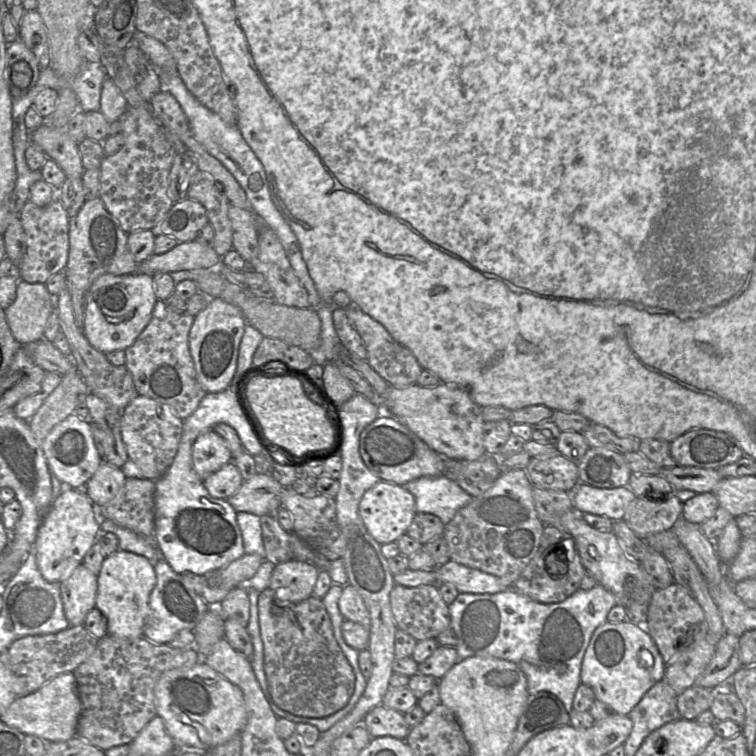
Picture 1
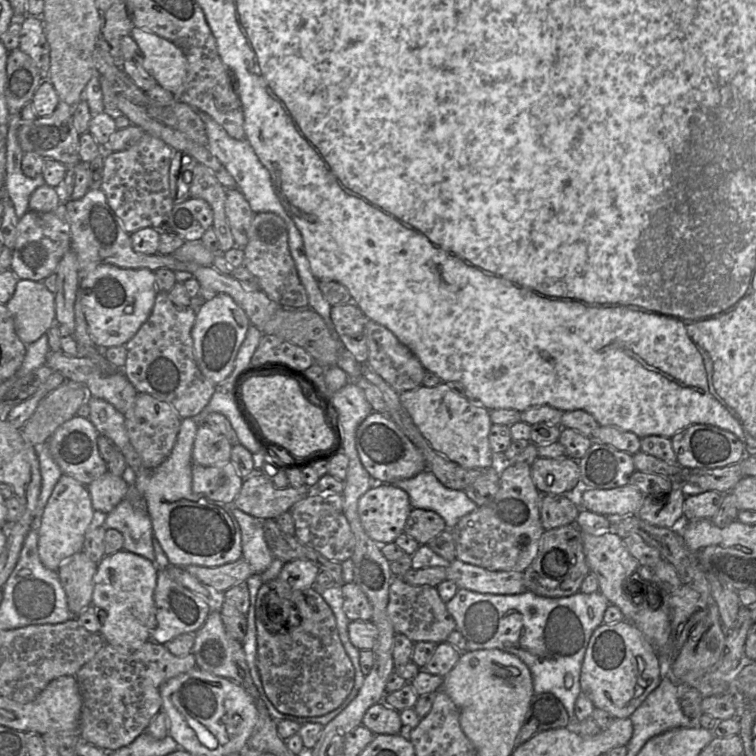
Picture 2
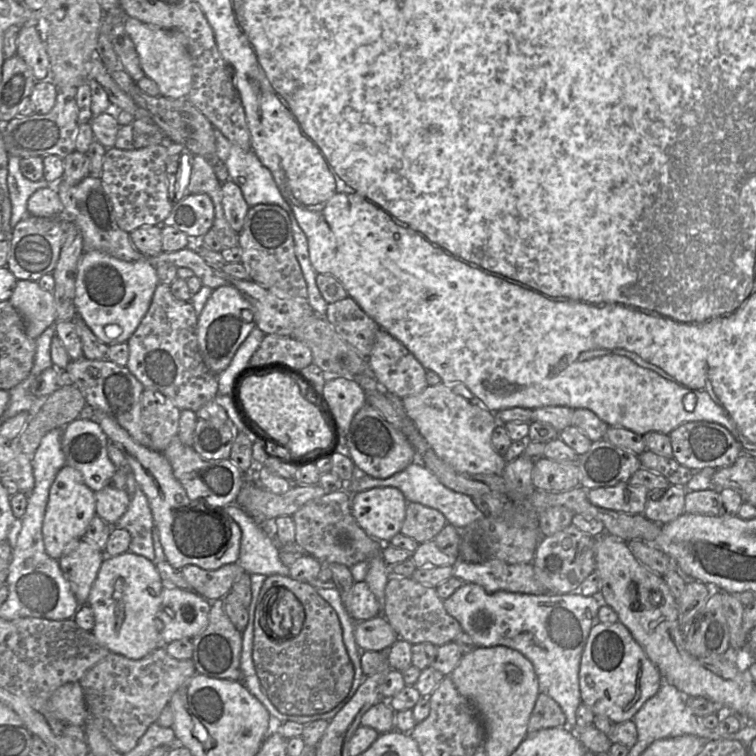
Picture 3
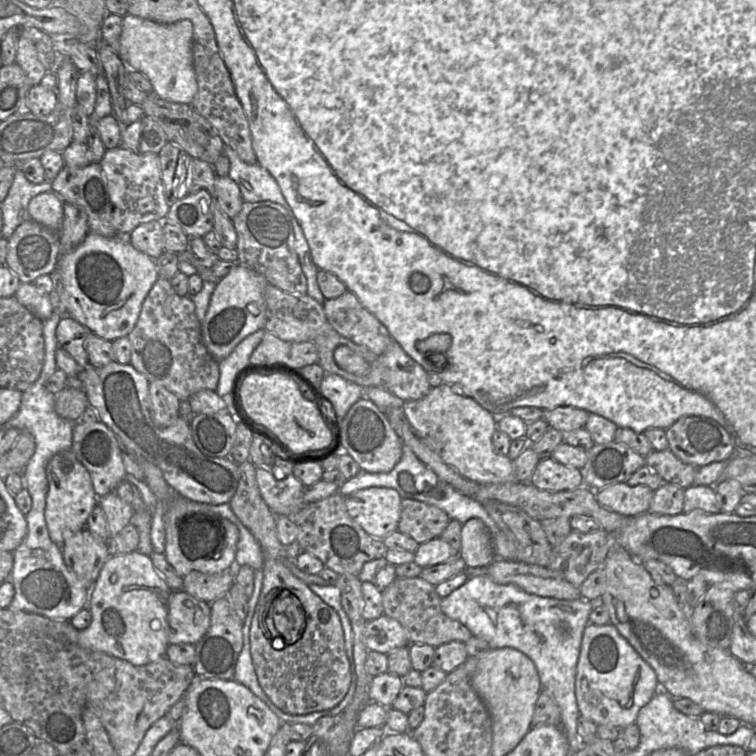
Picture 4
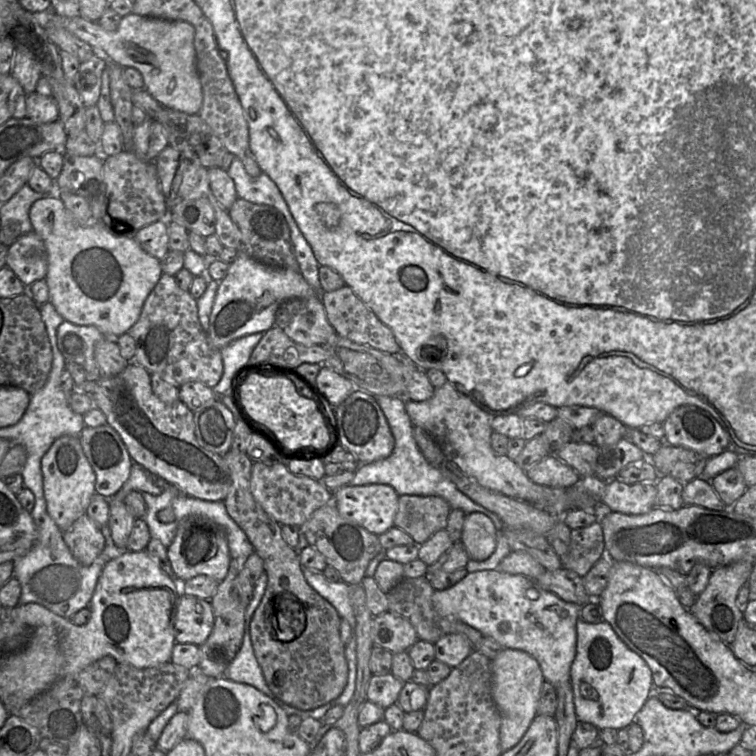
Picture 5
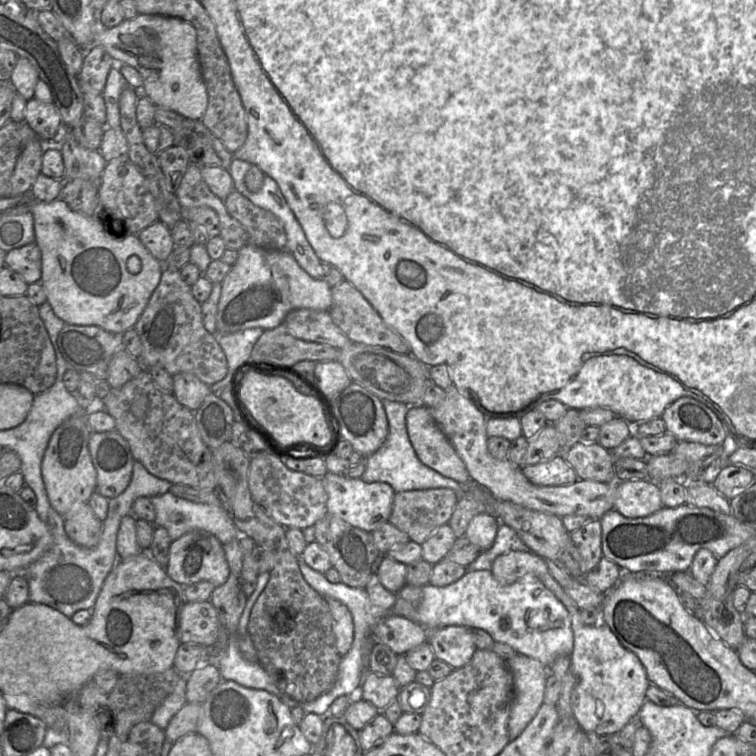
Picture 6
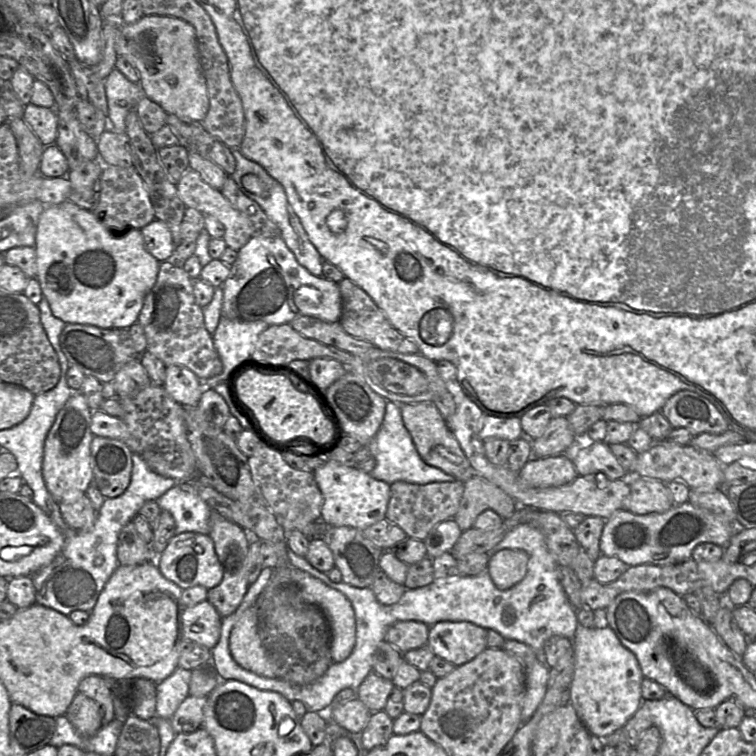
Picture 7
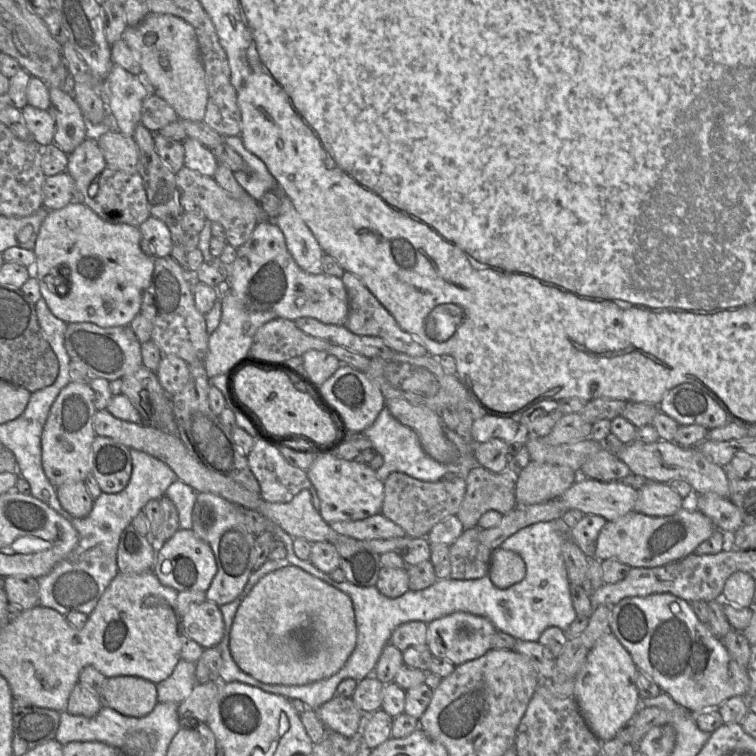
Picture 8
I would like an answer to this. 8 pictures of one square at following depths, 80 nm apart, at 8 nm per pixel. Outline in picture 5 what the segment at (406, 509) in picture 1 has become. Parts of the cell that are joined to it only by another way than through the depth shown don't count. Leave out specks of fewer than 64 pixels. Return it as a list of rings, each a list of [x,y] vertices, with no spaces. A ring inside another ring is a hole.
[[[346,485],[333,492],[341,516],[379,536],[394,526],[399,495],[390,485]]]

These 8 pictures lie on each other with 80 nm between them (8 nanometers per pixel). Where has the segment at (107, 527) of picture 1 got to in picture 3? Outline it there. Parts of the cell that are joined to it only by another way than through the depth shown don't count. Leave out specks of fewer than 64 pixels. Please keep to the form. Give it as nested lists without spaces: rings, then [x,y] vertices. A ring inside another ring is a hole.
[[[137,484],[126,512],[112,528],[125,529],[129,532],[131,536],[129,552],[154,562],[152,512],[147,497]]]

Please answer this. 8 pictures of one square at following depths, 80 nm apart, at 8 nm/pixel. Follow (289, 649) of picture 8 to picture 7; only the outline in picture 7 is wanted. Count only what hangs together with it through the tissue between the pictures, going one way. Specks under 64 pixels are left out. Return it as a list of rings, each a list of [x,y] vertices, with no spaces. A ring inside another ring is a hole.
[[[293,566],[291,582],[307,594],[307,601],[318,606],[331,632],[330,651],[333,663],[344,661],[356,642],[356,620],[351,602],[340,591]],[[256,605],[247,608],[231,630],[229,649],[243,669],[262,677],[278,678],[278,667],[259,634]]]

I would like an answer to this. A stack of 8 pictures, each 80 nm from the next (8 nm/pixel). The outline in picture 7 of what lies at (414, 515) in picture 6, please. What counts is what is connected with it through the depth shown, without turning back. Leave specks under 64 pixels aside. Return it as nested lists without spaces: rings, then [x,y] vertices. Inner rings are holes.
[[[459,480],[428,484],[396,481],[390,485],[390,499],[385,518],[400,527],[409,538],[423,541],[437,524],[454,517],[463,491],[464,483]]]

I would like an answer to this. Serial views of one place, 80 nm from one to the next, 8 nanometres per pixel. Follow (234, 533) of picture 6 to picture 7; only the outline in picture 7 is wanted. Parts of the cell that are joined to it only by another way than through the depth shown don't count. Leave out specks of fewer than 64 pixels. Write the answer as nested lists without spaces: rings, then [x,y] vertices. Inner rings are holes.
[[[179,483],[156,499],[161,510],[168,511],[175,520],[175,533],[194,532],[209,535],[212,509],[195,492],[184,490]]]

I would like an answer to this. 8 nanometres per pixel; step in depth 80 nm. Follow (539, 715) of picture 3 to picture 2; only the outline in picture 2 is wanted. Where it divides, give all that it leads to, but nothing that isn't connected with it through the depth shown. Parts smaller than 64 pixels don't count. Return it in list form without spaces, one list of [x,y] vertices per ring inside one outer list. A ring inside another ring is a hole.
[[[534,694],[524,724],[515,740],[515,749],[540,732],[566,728],[568,723],[567,711],[554,695]]]

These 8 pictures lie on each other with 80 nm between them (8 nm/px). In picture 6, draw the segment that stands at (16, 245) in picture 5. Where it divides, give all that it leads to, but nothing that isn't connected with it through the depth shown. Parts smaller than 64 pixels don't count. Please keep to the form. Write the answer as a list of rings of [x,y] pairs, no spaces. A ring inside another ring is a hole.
[[[36,242],[7,252],[5,265],[19,273],[27,284],[32,284],[41,280],[41,251]]]

